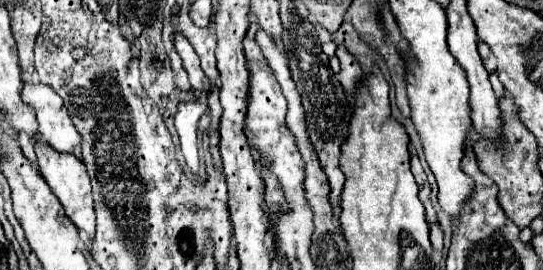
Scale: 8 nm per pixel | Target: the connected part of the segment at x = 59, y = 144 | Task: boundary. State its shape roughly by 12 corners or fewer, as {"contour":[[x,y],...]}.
{"contour":[[41,82],[23,84],[43,140],[81,156],[81,136],[61,96]]}

